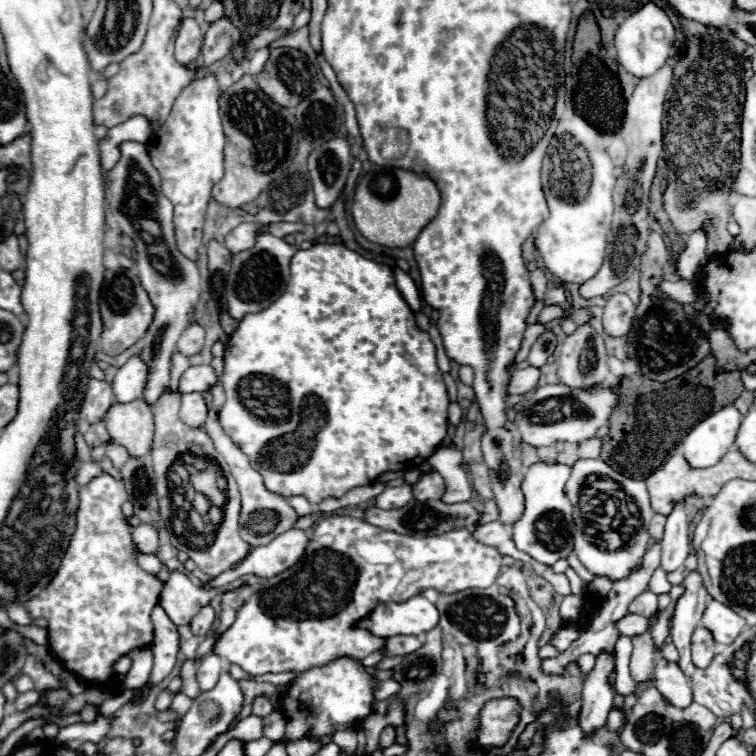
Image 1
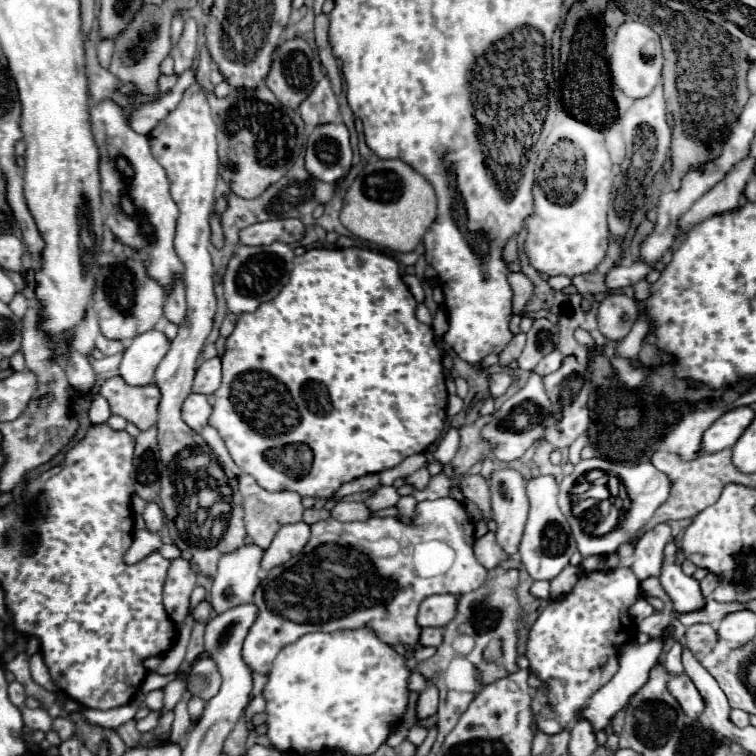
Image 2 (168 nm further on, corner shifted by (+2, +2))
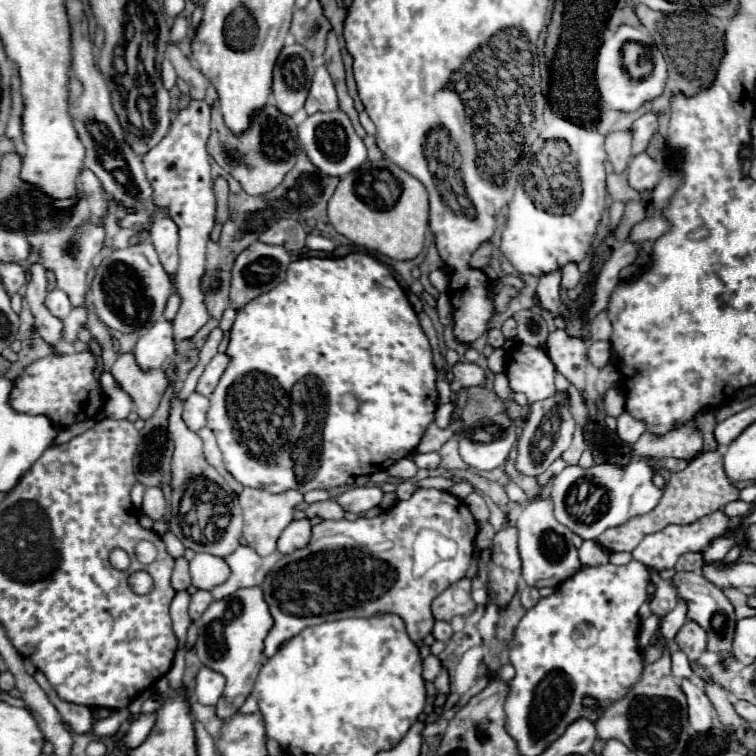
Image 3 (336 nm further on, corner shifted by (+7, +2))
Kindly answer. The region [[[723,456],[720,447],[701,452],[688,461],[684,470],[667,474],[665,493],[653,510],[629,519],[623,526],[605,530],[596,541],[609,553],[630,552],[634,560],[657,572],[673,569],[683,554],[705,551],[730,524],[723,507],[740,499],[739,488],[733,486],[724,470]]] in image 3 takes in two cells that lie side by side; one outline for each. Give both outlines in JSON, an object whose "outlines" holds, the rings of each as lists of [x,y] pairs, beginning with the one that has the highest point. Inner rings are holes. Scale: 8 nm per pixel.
{"outlines":[[[[718,447],[710,452],[701,452],[696,458],[688,461],[684,470],[667,474],[666,489],[661,500],[648,514],[629,519],[623,526],[605,530],[597,542],[609,553],[633,552],[643,537],[654,534],[670,525],[688,525],[706,514],[723,509],[729,502],[740,499],[740,490],[733,486],[727,477],[723,463],[723,448]]],[[[723,509],[717,510],[712,514],[706,514],[705,517],[699,518],[695,522],[692,522],[688,525],[670,525],[663,530],[659,530],[654,534],[648,534],[648,536],[641,539],[640,544],[637,545],[637,548],[630,552],[633,555],[634,560],[643,563],[646,567],[651,567],[657,572],[661,572],[666,569],[673,569],[677,559],[681,555],[686,553],[700,552],[702,553],[711,545],[713,540],[716,540],[718,537],[727,530],[730,520],[729,516],[725,514]]]]}

